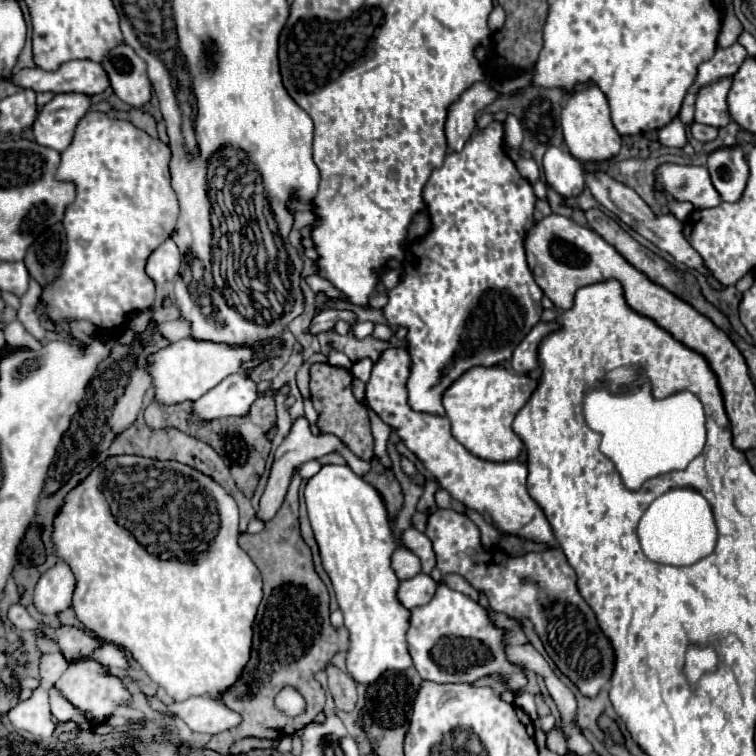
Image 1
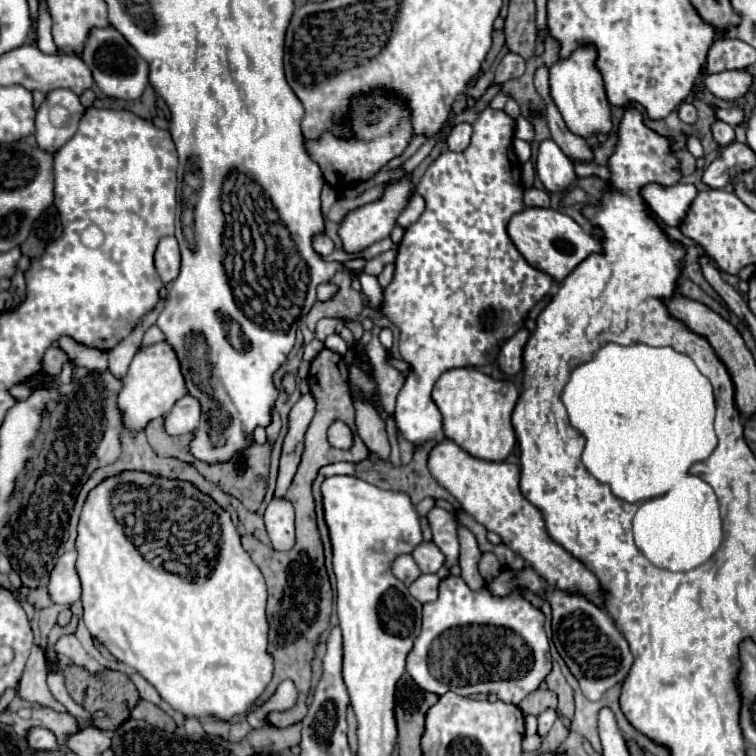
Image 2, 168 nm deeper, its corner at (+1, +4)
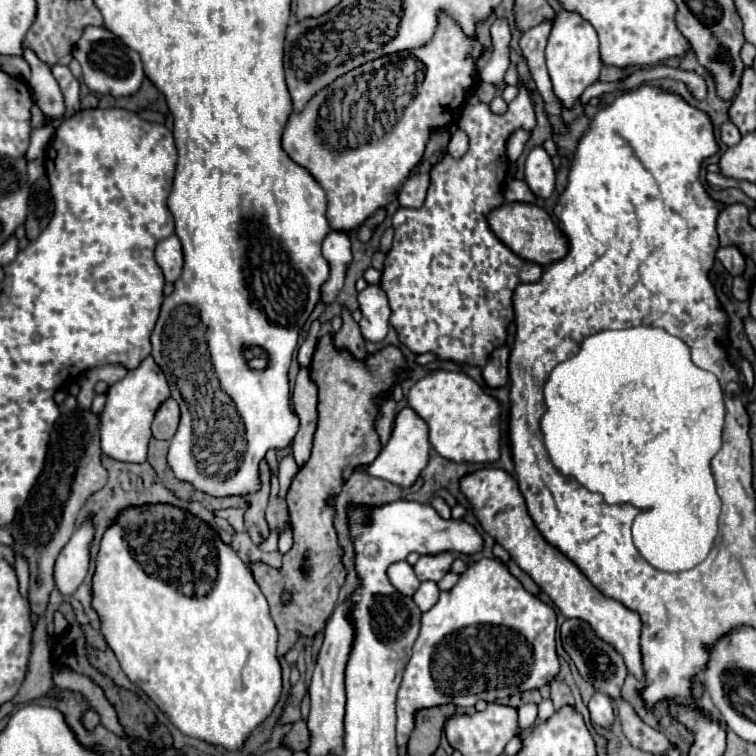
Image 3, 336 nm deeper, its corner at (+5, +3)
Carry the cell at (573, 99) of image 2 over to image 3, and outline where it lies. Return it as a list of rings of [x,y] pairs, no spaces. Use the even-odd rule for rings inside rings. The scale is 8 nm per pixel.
[[[561,11],[555,17],[545,53],[547,53],[547,69],[553,83],[553,91],[565,109],[573,109],[579,103],[583,91],[599,79],[601,59],[599,59],[599,41],[595,29],[577,13]]]

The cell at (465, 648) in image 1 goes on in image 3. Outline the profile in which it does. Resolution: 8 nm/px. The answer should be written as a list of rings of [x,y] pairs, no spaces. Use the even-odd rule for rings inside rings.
[[[481,559],[479,563],[471,563],[467,567],[467,571],[461,575],[461,579],[455,583],[455,587],[449,589],[449,591],[441,591],[439,601],[429,611],[423,613],[421,633],[419,633],[415,645],[413,645],[413,655],[411,655],[407,667],[405,667],[403,681],[401,681],[399,693],[397,693],[397,745],[399,747],[407,745],[409,733],[413,729],[413,715],[421,707],[435,707],[435,705],[443,705],[443,703],[453,703],[453,705],[459,705],[459,707],[471,707],[479,699],[485,699],[485,701],[493,703],[497,699],[505,699],[509,695],[515,695],[515,693],[527,691],[527,689],[539,689],[539,687],[551,683],[551,679],[555,679],[555,675],[559,673],[559,659],[557,659],[557,653],[555,653],[555,627],[557,627],[555,611],[549,605],[545,605],[543,601],[539,601],[535,595],[525,591],[523,585],[507,571],[507,567],[501,561]]]

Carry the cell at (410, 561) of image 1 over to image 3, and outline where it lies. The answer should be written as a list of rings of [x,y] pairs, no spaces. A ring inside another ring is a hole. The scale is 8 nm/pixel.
[[[399,561],[399,563],[393,563],[389,569],[387,569],[387,577],[389,581],[393,583],[393,587],[403,593],[403,595],[413,595],[417,585],[421,585],[421,581],[417,579],[417,575],[413,573],[413,567],[407,563],[407,561]]]

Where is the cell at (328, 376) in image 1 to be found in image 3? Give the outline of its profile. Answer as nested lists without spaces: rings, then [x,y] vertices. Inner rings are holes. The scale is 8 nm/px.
[[[323,335],[317,343],[311,361],[311,379],[319,389],[319,421],[313,437],[313,449],[309,461],[295,475],[291,489],[287,493],[289,513],[293,515],[293,547],[283,555],[279,569],[267,567],[265,563],[251,563],[249,569],[269,601],[271,617],[279,631],[277,655],[283,657],[299,637],[315,637],[331,615],[339,587],[343,583],[345,571],[339,565],[339,545],[333,527],[333,507],[331,499],[339,493],[341,483],[359,465],[373,461],[381,447],[375,433],[375,413],[381,403],[381,393],[391,389],[395,369],[403,367],[403,355],[397,347],[385,347],[375,355],[369,355],[367,363],[353,361],[349,353],[337,351],[333,345],[333,335]],[[289,593],[291,599],[283,603],[283,595]]]

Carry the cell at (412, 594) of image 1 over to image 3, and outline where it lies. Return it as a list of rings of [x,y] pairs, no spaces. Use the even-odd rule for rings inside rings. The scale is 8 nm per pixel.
[[[423,581],[413,595],[413,601],[419,605],[421,611],[429,611],[437,603],[437,597],[439,597],[437,583],[435,581]]]

